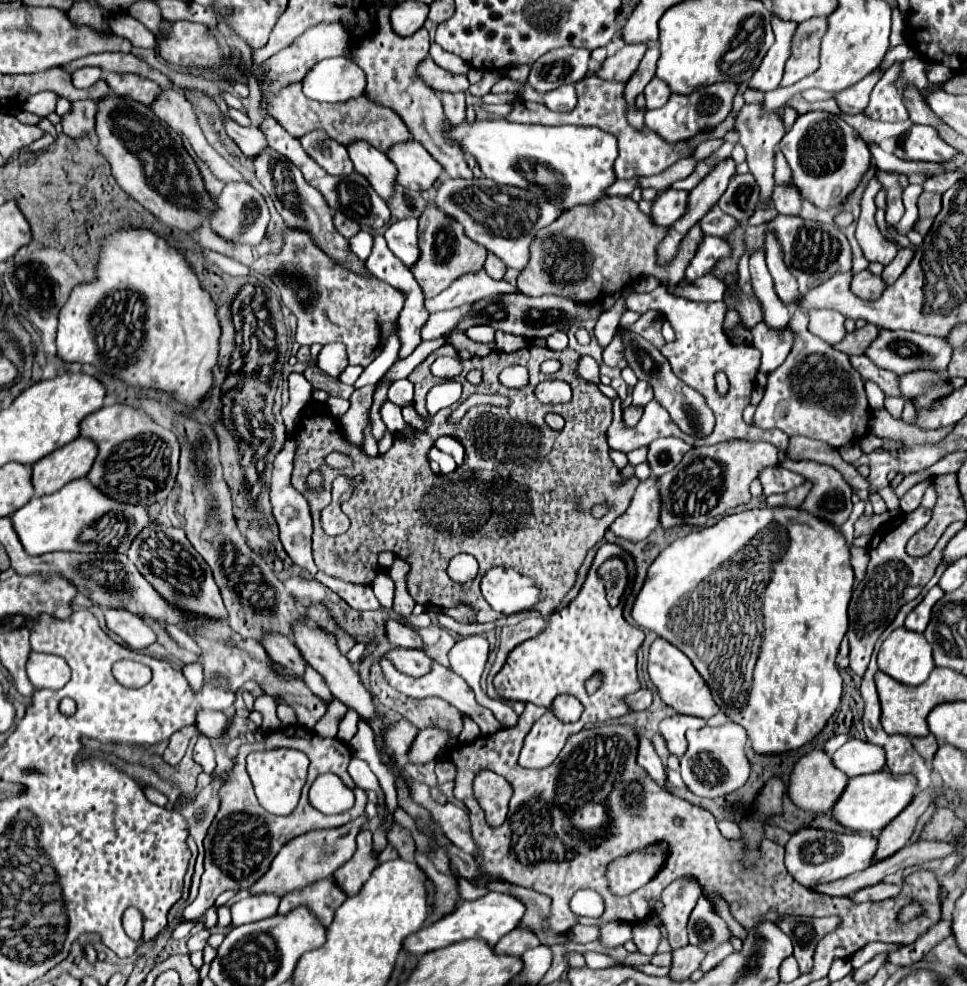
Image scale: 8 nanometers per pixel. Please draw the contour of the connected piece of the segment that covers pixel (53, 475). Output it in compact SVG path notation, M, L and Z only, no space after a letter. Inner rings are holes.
M80 437L76 443L68 443L68 447L60 447L60 451L54 451L52 455L40 459L40 463L34 463L32 483L36 495L56 493L76 477L88 475L96 455L96 443Z

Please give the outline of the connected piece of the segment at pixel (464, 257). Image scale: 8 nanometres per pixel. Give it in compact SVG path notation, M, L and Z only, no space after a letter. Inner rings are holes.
M428 203L426 211L418 217L418 233L420 233L420 257L410 267L412 275L416 277L422 293L426 299L436 297L440 291L448 289L460 275L464 273L476 273L484 265L486 251L478 243L472 243L462 231L458 223L452 223L452 219L444 219L444 213L432 211L432 203Z

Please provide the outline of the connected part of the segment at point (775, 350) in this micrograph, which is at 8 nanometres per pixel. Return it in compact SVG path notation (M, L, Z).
M758 323L756 327L752 327L752 335L754 335L754 347L758 347L762 351L758 373L770 375L776 367L780 367L784 363L788 351L792 349L794 335L788 327L780 335L780 333L768 329L764 323Z

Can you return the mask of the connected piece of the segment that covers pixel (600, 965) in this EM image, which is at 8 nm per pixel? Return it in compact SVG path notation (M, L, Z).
M584 953L584 959L586 959L586 965L592 967L592 969L608 969L610 965L620 965L616 959L604 955L604 953Z

